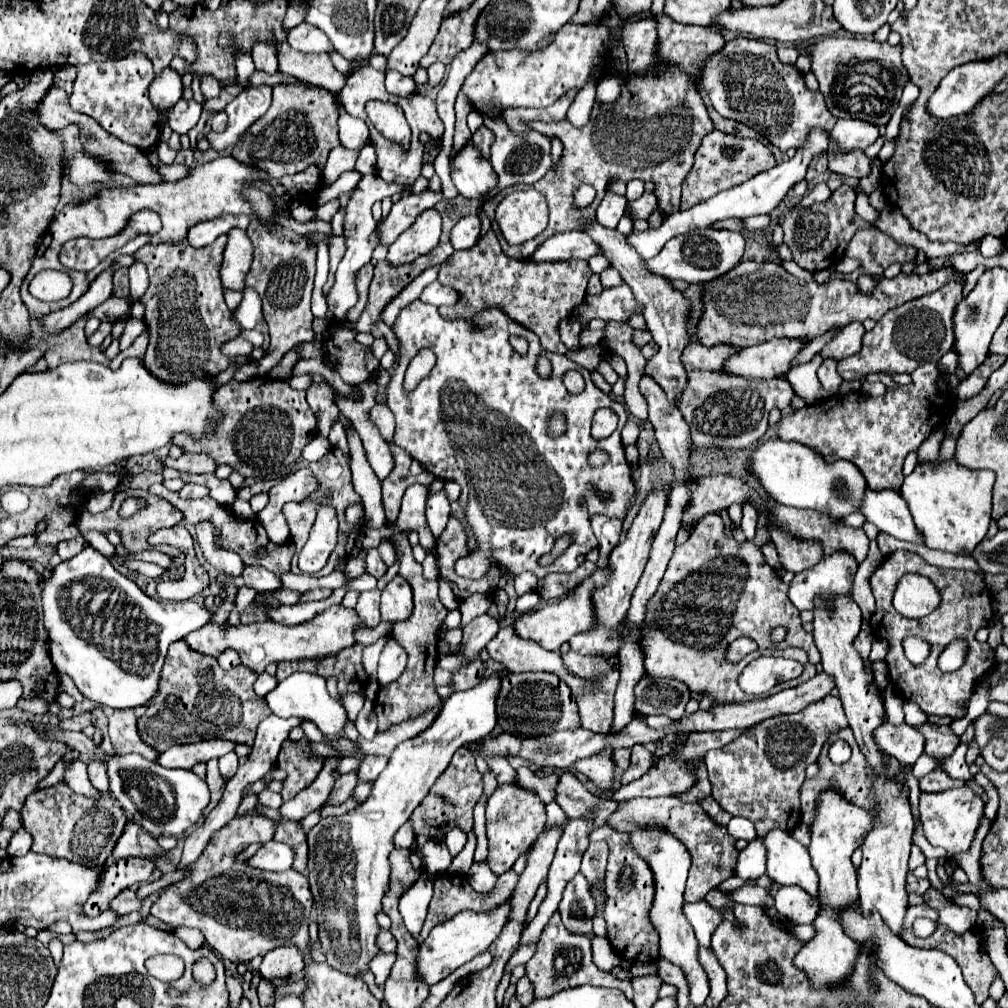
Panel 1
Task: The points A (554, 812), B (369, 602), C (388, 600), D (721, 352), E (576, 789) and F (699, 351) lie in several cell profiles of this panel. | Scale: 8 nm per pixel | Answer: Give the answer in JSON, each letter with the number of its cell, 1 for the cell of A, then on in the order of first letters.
{"A":1,"B":2,"C":3,"D":4,"E":5,"F":4}

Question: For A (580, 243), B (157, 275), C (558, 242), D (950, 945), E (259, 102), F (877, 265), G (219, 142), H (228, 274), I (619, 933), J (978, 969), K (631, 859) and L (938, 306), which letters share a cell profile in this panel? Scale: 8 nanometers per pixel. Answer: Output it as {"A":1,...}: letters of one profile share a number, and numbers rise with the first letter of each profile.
{"A":1,"B":2,"C":1,"D":3,"E":4,"F":5,"G":4,"H":6,"I":7,"J":3,"K":7,"L":8}

